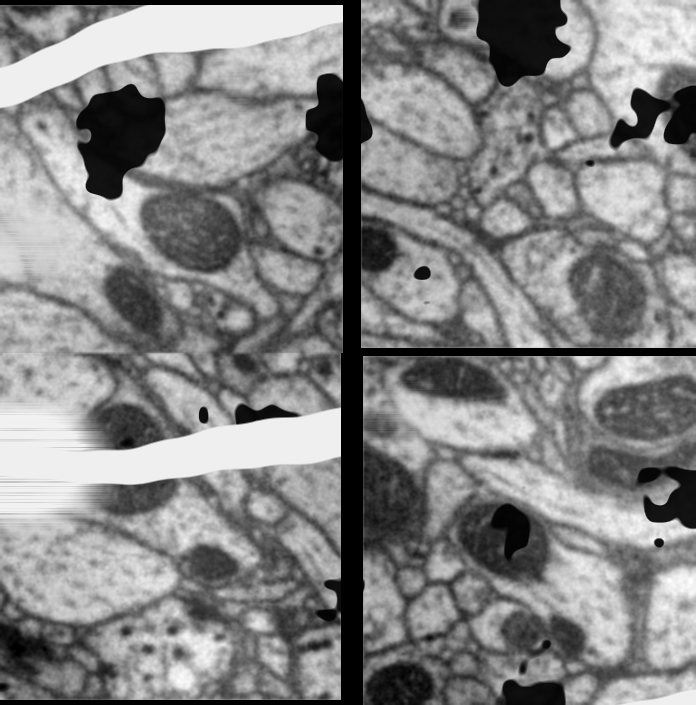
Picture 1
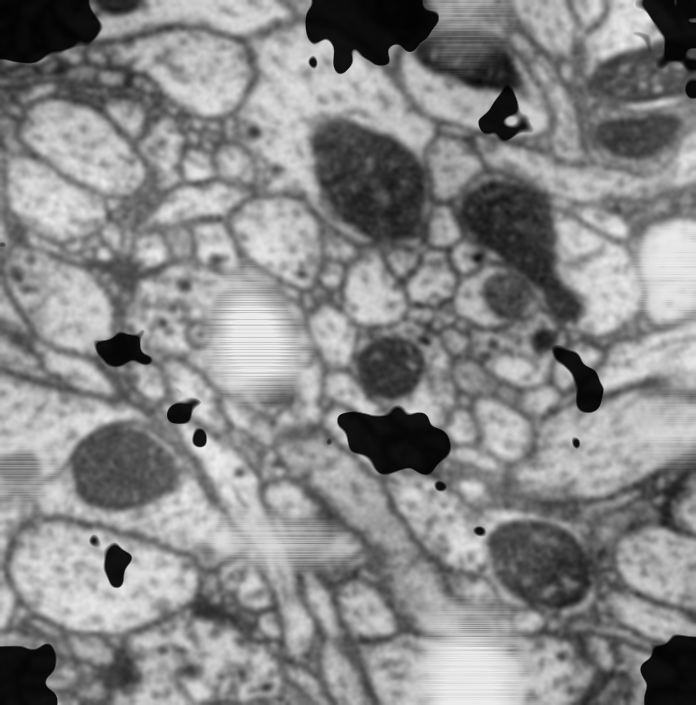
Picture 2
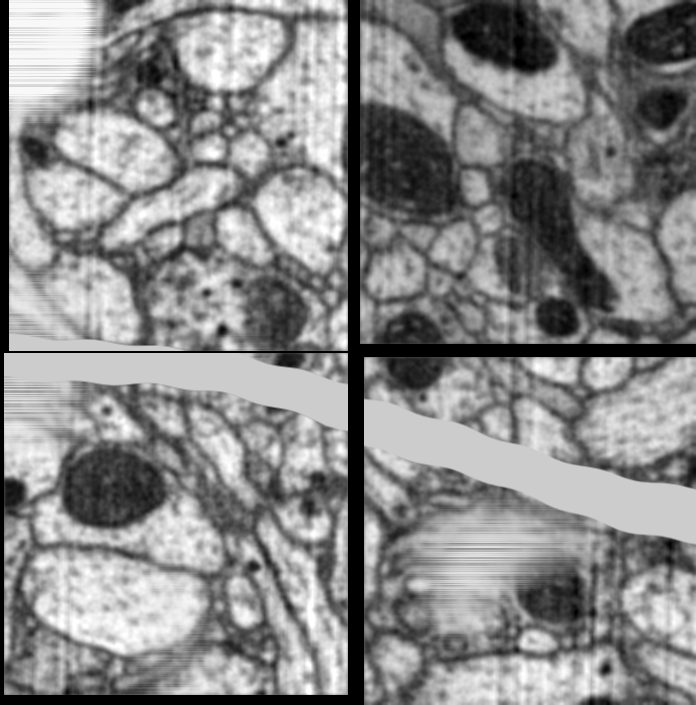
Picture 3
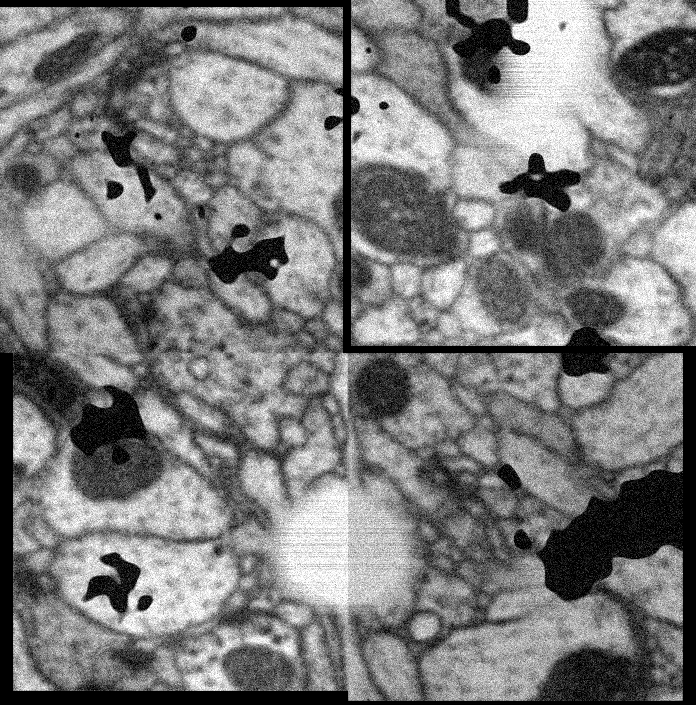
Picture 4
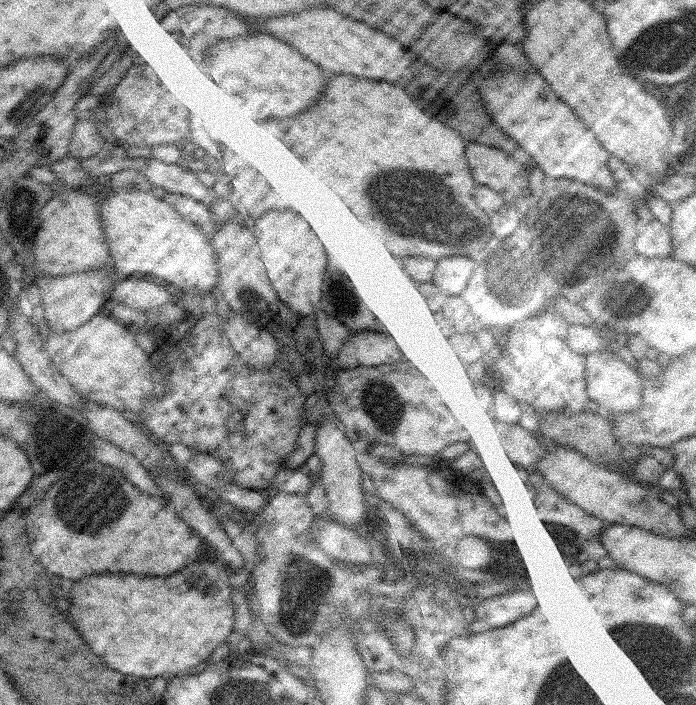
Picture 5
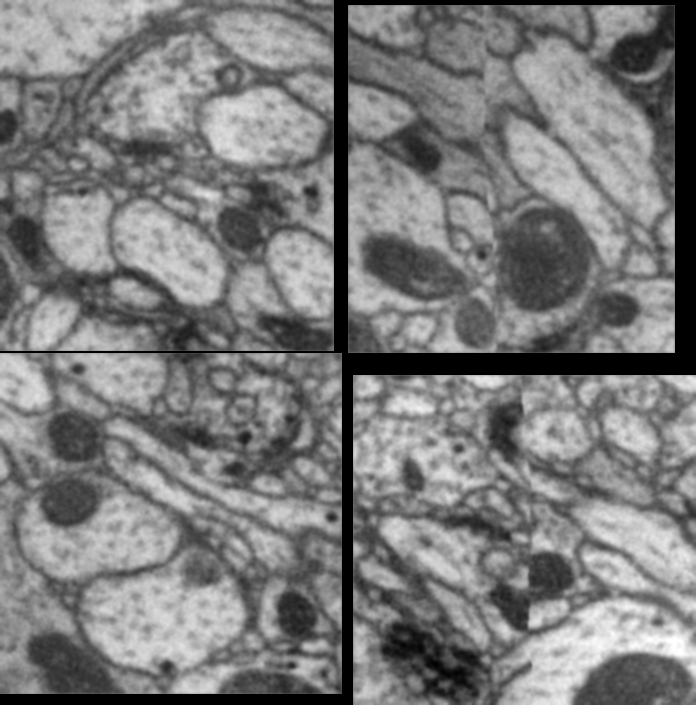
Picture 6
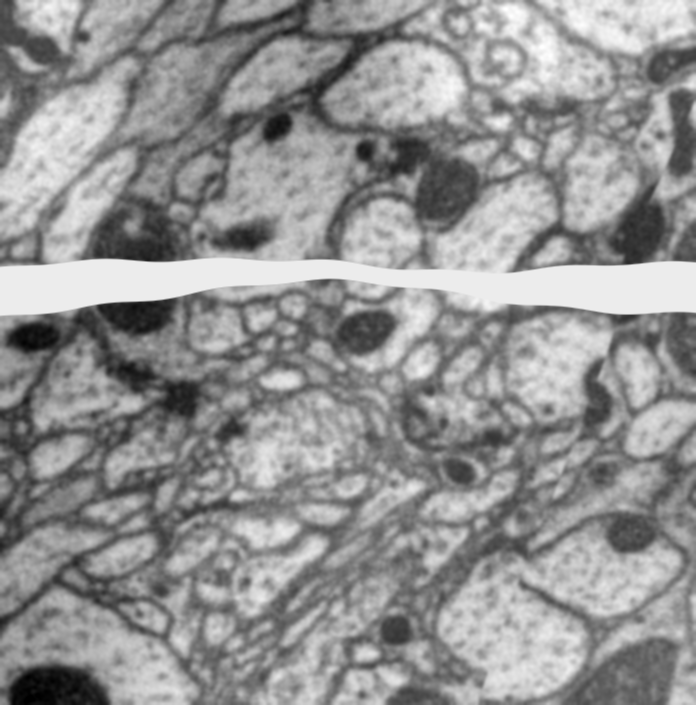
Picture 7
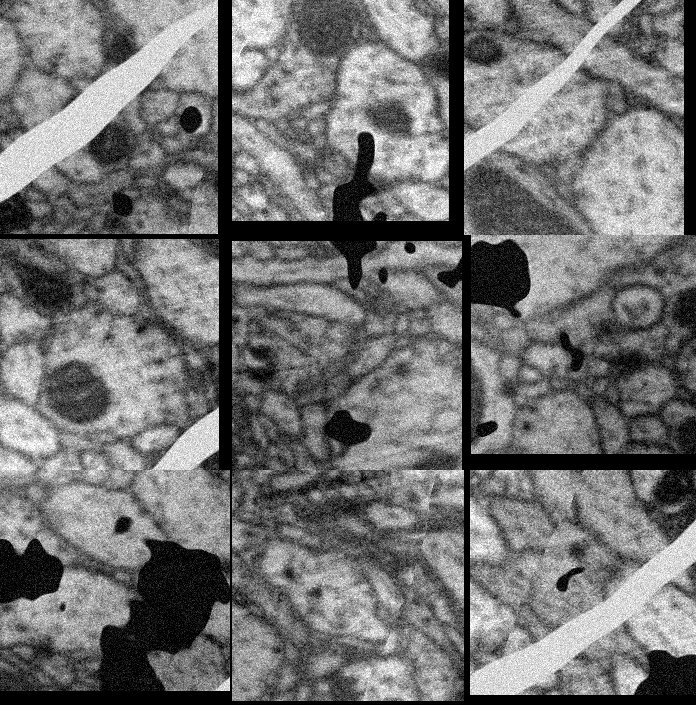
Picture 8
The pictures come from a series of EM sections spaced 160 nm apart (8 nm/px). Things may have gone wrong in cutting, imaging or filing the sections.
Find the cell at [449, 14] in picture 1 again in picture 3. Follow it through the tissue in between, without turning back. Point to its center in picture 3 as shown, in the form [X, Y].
[228, 51]

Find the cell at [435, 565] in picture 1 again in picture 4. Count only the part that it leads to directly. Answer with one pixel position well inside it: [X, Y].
[473, 215]

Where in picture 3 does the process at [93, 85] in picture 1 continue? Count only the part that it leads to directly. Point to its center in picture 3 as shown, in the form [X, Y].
[499, 423]

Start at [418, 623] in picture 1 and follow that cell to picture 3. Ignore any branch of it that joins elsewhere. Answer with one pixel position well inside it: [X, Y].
[453, 247]

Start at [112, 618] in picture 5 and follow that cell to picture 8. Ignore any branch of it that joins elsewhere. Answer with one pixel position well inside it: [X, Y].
[649, 187]

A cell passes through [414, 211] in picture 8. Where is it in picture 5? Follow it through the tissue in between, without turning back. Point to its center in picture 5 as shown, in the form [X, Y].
[618, 390]

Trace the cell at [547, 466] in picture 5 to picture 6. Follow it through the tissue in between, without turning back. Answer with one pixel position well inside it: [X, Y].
[659, 543]

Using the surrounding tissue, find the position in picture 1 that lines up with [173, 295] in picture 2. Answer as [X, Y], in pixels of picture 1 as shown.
[530, 267]

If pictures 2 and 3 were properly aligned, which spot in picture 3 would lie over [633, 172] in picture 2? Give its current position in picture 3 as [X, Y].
[649, 143]

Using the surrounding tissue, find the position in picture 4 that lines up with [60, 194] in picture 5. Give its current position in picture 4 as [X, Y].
[64, 178]

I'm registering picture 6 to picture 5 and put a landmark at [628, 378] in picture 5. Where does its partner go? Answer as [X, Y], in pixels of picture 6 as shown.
[629, 402]

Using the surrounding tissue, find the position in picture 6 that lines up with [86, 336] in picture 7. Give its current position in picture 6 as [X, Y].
[592, 313]

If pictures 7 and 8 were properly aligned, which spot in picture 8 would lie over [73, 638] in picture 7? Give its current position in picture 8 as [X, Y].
[410, 397]

